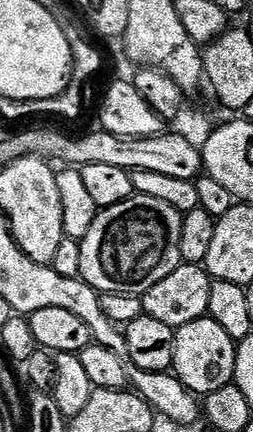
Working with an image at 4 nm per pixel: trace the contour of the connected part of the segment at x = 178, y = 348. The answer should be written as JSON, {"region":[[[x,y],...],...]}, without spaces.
{"region":[[[198,318],[193,320],[193,324],[185,324],[178,327],[173,340],[173,360],[171,361],[171,370],[175,377],[181,380],[181,384],[190,390],[196,396],[206,396],[217,392],[221,388],[232,385],[235,381],[235,365],[237,364],[237,356],[235,355],[236,342],[231,339],[229,332],[225,332],[225,328],[221,328],[221,324],[217,324],[217,320],[212,318]]]}

